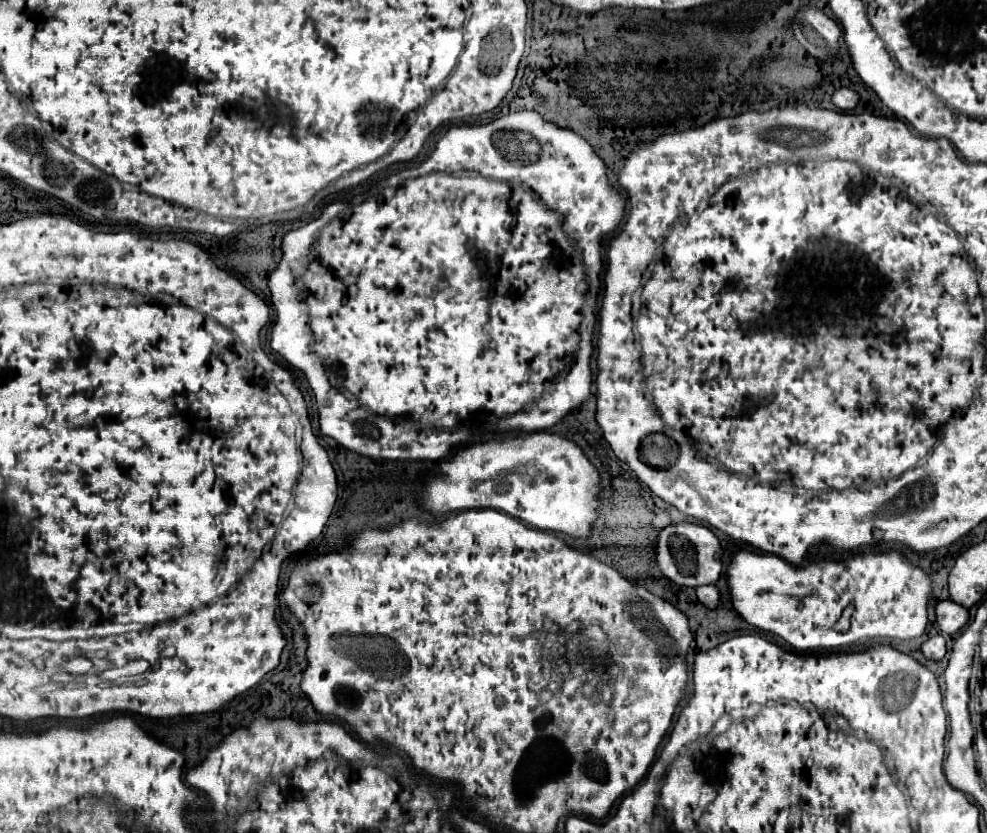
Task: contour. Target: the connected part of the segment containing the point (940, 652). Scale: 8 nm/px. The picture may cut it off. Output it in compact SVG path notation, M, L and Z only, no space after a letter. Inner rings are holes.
M934 635L928 641L924 641L922 653L926 655L926 659L940 661L946 655L946 641L944 641L944 637L942 635Z

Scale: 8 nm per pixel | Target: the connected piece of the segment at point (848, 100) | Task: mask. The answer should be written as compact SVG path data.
M838 89L832 95L832 103L838 109L854 109L858 105L858 93L852 89Z

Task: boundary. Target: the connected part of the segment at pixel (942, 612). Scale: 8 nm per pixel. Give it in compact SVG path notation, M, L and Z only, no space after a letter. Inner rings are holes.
M938 601L936 603L936 623L940 625L942 633L956 635L968 623L968 609L960 607L954 601Z

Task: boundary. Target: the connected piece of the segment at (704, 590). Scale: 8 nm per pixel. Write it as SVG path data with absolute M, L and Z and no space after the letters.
M702 585L696 589L696 597L698 601L708 607L708 609L716 609L720 605L720 593L714 585Z

